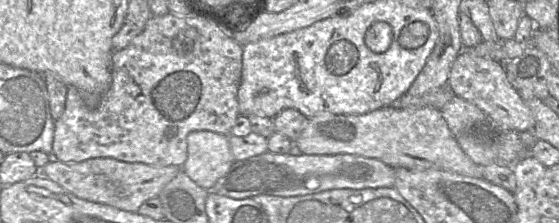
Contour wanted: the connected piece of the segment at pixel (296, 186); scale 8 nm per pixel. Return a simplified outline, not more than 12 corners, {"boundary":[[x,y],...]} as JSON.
{"boundary":[[267,151],[207,191],[245,199],[394,187],[395,169],[353,154]]}

